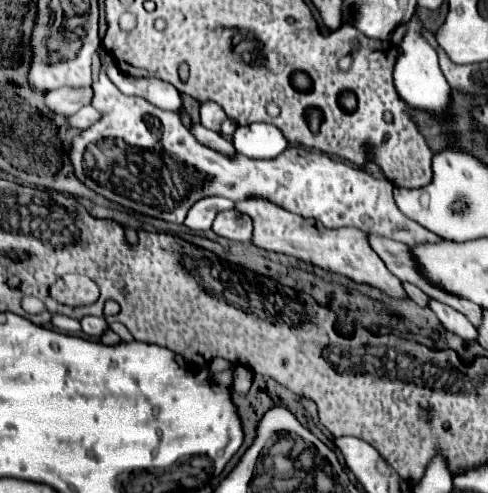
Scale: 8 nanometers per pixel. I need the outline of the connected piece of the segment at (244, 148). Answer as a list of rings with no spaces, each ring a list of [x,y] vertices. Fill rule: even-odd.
[[[273,124],[239,126],[233,134],[235,150],[249,158],[277,158],[287,146],[287,138]]]

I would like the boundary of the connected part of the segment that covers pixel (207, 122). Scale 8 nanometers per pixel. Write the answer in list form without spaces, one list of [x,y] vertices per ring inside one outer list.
[[[211,100],[201,102],[201,124],[203,124],[205,128],[219,132],[219,130],[221,130],[221,122],[223,122],[225,118],[227,118],[227,116],[225,116],[223,108],[221,108],[217,102],[211,102]]]

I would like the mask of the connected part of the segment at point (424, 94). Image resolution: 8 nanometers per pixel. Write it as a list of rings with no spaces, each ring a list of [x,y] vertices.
[[[413,16],[411,22],[409,22],[409,32],[407,32],[405,40],[399,44],[399,56],[393,71],[395,88],[397,88],[399,96],[409,106],[421,108],[421,110],[427,110],[427,112],[435,112],[435,114],[445,114],[451,88],[449,88],[441,68],[439,68],[435,48],[425,38],[421,38],[419,30],[421,30],[421,22],[419,22],[417,16]]]

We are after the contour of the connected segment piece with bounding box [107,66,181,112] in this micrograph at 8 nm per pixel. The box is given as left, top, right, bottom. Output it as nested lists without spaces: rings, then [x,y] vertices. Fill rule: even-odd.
[[[117,66],[107,68],[107,74],[113,80],[113,84],[127,96],[141,96],[163,110],[173,110],[173,112],[181,110],[179,90],[169,82],[157,78],[135,78],[125,74]]]

